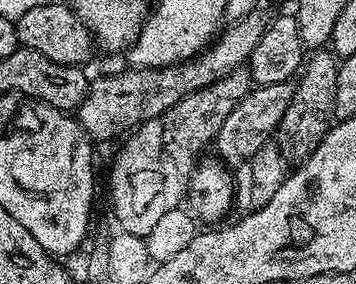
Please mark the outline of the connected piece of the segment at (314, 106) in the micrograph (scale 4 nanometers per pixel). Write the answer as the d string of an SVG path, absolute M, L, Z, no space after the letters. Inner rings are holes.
M318 49L311 55L314 56L311 59L309 56L305 60L304 70L297 80L292 101L276 132L277 146L283 156L290 161L307 159L316 149L316 145L320 145L322 138L330 132L336 119L334 106L336 105L336 77L339 60L330 49Z

